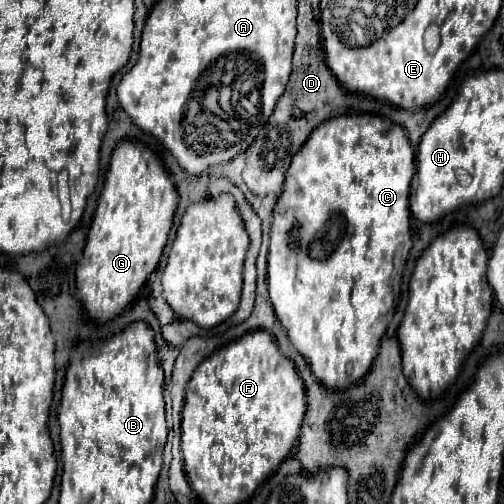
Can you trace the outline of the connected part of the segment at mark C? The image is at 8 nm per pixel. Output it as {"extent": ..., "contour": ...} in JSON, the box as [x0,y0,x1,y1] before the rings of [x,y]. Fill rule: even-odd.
{"extent":[267,112,415,390],"contour":[[[347,112],[335,118],[329,118],[323,122],[323,126],[317,126],[307,142],[299,148],[299,154],[295,154],[287,178],[285,178],[285,188],[283,194],[279,196],[275,210],[273,210],[273,224],[271,224],[271,246],[269,246],[269,258],[267,258],[267,276],[269,276],[269,298],[273,302],[273,310],[287,328],[287,336],[291,338],[291,344],[299,354],[305,356],[309,362],[313,374],[317,380],[323,382],[323,386],[341,390],[357,380],[361,380],[367,370],[373,364],[373,358],[379,352],[379,340],[387,330],[387,324],[393,316],[393,294],[399,288],[401,272],[405,268],[405,260],[411,250],[411,212],[409,212],[409,184],[415,174],[415,150],[413,144],[407,138],[407,132],[403,126],[393,124],[387,118],[373,116],[373,114],[357,114],[357,112]]]}

